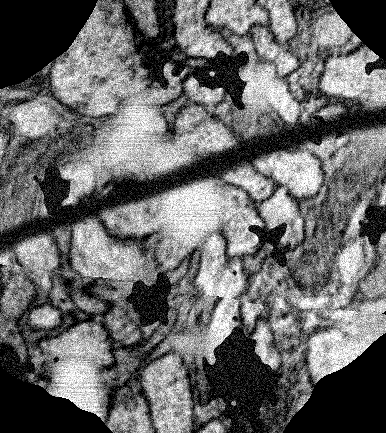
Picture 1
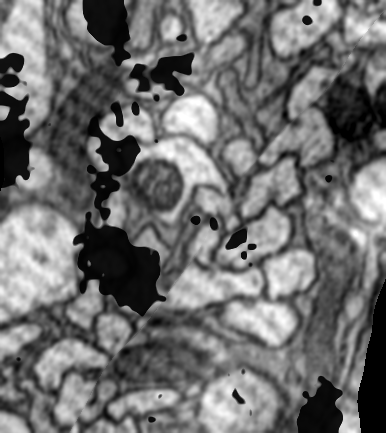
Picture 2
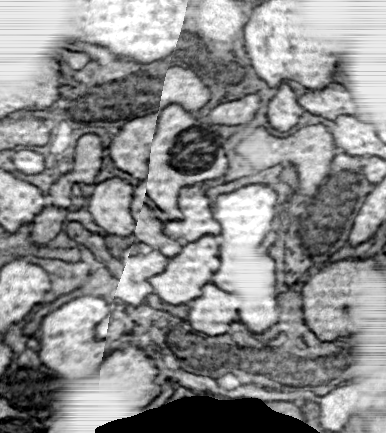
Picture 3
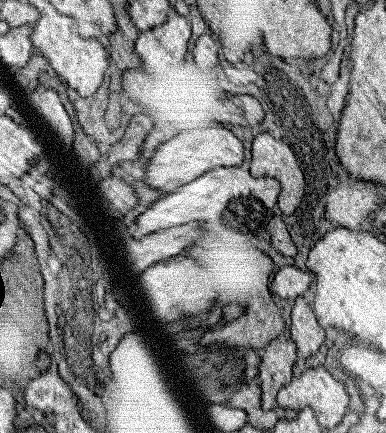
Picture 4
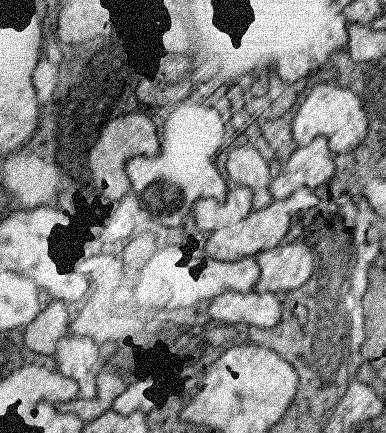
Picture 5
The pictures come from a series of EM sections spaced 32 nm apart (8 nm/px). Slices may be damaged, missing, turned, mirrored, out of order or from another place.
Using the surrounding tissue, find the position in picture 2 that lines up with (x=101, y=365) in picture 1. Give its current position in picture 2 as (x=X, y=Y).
(x=238, y=2)

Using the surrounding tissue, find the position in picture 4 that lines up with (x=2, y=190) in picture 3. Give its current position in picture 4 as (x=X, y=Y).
(x=173, y=32)

